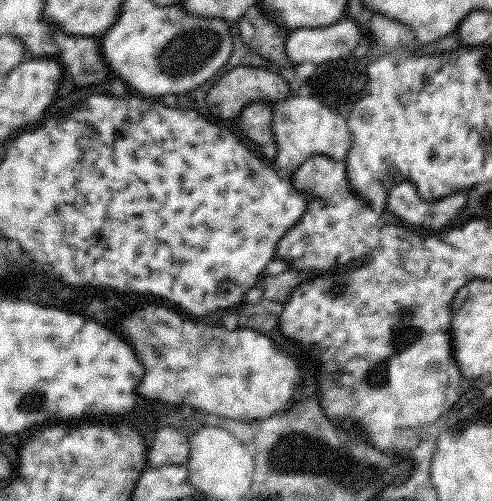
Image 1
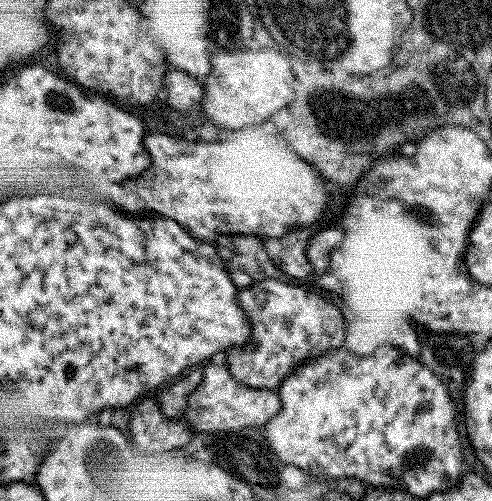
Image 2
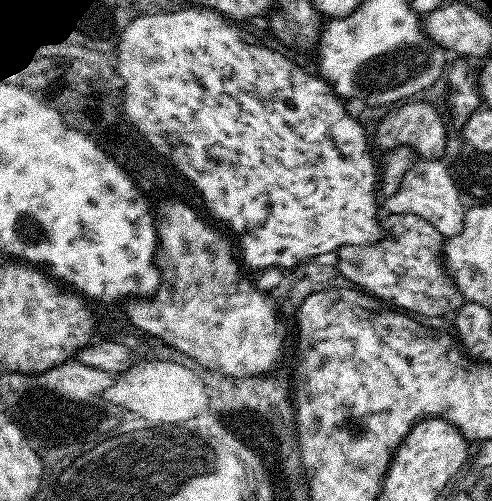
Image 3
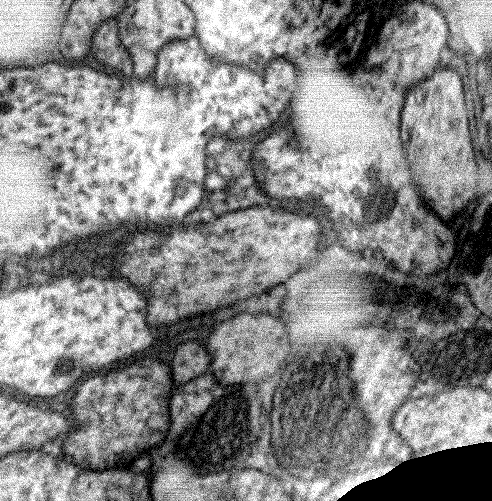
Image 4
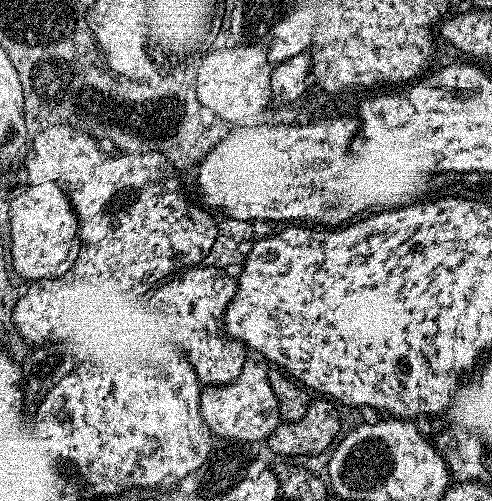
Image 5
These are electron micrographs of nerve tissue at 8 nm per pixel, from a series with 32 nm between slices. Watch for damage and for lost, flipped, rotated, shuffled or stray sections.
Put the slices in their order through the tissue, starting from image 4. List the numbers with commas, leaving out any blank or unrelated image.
4, 1, 5, 2, 3

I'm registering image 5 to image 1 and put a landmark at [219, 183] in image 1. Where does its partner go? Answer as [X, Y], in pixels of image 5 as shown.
[309, 340]

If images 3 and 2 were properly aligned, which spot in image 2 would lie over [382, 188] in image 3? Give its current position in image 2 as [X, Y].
[190, 372]

